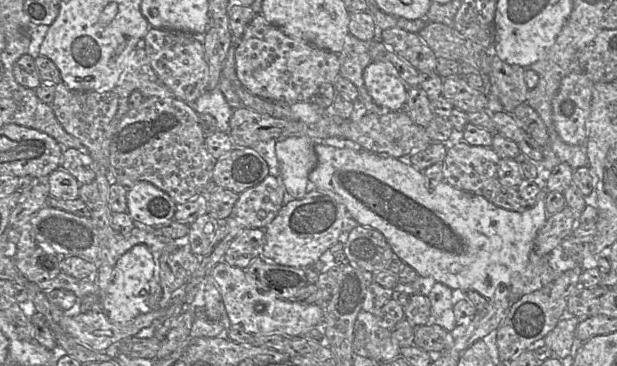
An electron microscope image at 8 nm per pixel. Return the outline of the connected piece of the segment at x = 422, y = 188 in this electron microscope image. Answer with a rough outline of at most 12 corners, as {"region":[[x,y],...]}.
{"region":[[345,138],[315,143],[334,193],[420,278],[487,301],[580,262],[534,252],[545,194],[506,210]]}

